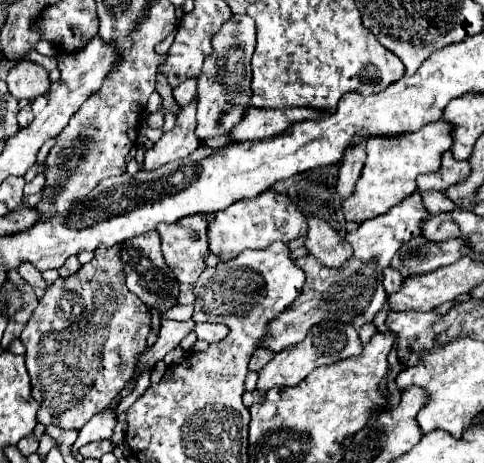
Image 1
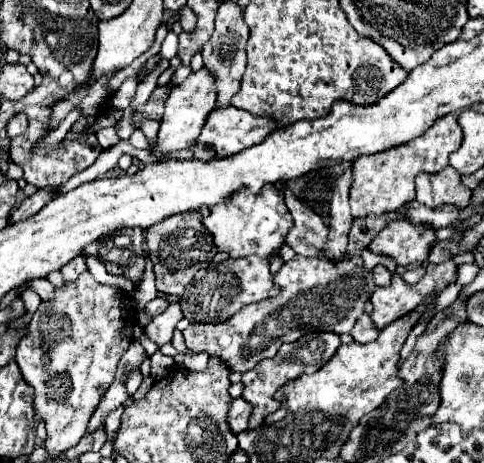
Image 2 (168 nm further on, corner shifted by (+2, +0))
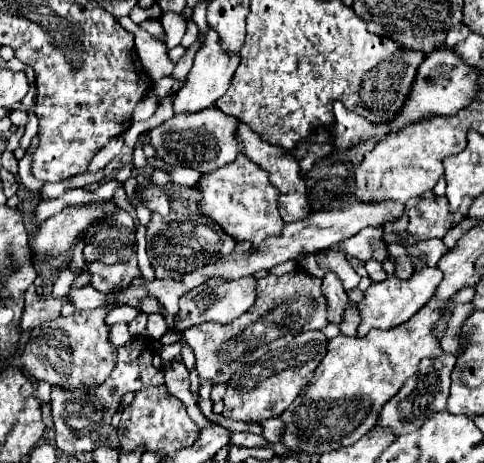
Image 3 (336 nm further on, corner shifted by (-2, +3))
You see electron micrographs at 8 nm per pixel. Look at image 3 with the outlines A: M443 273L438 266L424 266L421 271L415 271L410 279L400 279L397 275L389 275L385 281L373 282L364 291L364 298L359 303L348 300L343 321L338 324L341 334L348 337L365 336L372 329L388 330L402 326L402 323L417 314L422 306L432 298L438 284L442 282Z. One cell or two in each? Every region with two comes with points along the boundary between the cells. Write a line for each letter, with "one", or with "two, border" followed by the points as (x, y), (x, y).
A: two, border (357, 304), (360, 316), (357, 335)

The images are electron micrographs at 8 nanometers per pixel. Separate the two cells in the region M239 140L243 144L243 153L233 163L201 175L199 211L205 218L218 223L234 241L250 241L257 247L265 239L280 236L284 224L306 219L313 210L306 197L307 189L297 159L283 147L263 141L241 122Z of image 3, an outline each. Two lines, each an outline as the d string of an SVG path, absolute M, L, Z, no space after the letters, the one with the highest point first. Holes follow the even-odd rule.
M239 122L239 140L243 144L243 153L252 159L254 163L262 167L262 170L267 172L270 183L279 191L278 210L284 224L301 221L306 219L313 213L313 210L308 203L306 186L304 178L300 174L300 165L298 160L293 158L287 150L278 145L272 145L267 141L263 141L255 131L252 131L245 123Z
M244 153L238 155L233 163L220 167L217 171L202 174L199 191L202 192L199 203L201 214L218 223L234 241L250 241L253 247L257 247L265 239L282 234L284 220L278 210L280 193L270 183L267 172Z

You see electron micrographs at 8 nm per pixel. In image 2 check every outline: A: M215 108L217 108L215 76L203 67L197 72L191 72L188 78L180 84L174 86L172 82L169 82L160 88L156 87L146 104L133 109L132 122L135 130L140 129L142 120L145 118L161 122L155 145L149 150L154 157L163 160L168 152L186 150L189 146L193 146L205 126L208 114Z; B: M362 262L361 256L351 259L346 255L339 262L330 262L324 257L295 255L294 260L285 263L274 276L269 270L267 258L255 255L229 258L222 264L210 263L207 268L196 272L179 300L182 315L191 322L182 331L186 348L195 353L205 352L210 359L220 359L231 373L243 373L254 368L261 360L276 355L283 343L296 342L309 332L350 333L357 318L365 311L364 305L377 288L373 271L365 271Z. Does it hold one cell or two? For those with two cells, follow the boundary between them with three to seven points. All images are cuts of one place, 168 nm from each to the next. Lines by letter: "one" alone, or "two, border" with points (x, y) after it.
A: two, border (173, 85), (165, 99), (161, 121)
B: two, border (273, 276), (273, 283), (278, 289), (276, 295), (243, 305), (221, 321), (191, 322)

